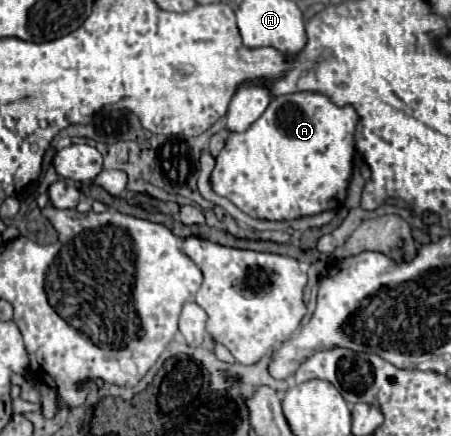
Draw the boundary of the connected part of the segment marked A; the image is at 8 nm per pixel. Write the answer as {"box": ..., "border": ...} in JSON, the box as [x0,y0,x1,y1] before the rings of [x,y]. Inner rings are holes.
{"box":[211,91,359,221],"border":[[[303,91],[273,97],[265,113],[247,131],[231,133],[227,137],[227,143],[219,153],[211,175],[213,191],[233,201],[249,217],[269,221],[291,221],[297,217],[311,217],[329,209],[337,209],[345,201],[353,171],[353,133],[357,121],[359,115],[351,105],[337,107],[321,93]]]}

